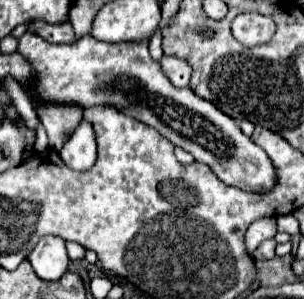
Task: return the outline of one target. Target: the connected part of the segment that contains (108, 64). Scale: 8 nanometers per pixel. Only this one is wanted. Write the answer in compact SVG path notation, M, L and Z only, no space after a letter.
M26 32L20 38L18 48L20 48L20 54L26 56L26 60L30 60L30 64L36 72L34 94L40 100L68 102L68 104L78 104L82 108L90 108L90 106L98 106L98 104L114 106L120 112L124 112L126 116L132 116L144 124L156 128L174 146L184 148L198 162L210 166L212 172L228 186L240 188L244 192L270 192L276 186L276 168L274 168L270 156L260 146L256 146L248 136L244 136L240 126L230 116L226 116L224 112L218 112L218 108L214 108L214 104L194 96L194 92L190 92L188 88L174 88L170 84L170 80L166 80L166 76L158 68L158 62L154 62L150 58L148 40L110 44L110 42L94 40L92 36L84 36L84 38L76 40L74 44L50 44L44 38L40 38L32 32Z

